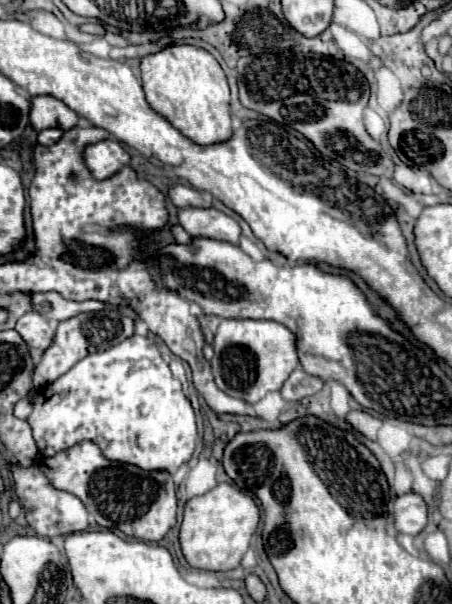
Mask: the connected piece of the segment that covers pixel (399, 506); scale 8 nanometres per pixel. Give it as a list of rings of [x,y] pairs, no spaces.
[[[418,493],[400,495],[394,505],[396,529],[406,535],[418,535],[428,523],[426,513],[428,513],[428,507],[422,495]]]

